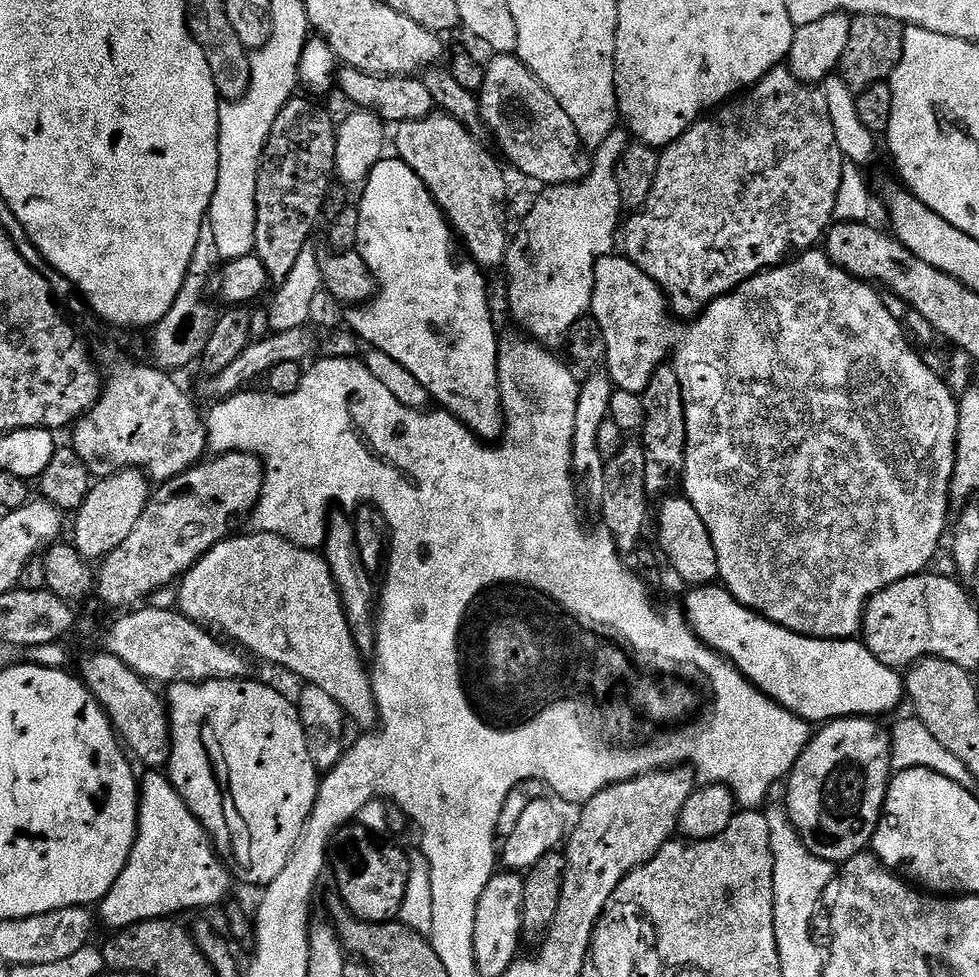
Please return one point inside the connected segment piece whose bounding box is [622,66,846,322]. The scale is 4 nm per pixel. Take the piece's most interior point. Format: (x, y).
(756, 178)

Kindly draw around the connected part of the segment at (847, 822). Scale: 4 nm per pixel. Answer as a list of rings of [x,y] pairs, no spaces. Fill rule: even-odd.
[[[857,714],[825,723],[802,750],[798,762],[786,777],[788,784],[788,817],[804,840],[804,845],[818,858],[829,860],[833,866],[843,865],[854,854],[871,845],[875,830],[884,809],[884,799],[890,791],[888,779],[894,776],[892,766],[892,741],[889,733],[880,729],[876,720]]]

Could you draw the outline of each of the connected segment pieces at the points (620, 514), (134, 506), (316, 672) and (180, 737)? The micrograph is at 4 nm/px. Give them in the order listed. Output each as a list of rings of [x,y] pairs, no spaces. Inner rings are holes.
[[[625,439],[622,450],[614,454],[604,465],[604,493],[599,501],[598,508],[604,515],[603,527],[614,538],[616,547],[621,553],[632,554],[645,539],[644,527],[649,527],[648,500],[650,494],[646,490],[646,454],[644,445],[639,439]]]
[[[139,468],[115,472],[112,476],[97,479],[91,485],[84,504],[75,513],[76,529],[71,536],[85,560],[99,562],[122,546],[126,538],[130,538],[130,530],[138,526],[138,518],[142,518],[142,510],[146,510],[149,495],[150,481]]]
[[[253,531],[251,535],[233,535],[221,540],[183,573],[178,587],[178,611],[198,625],[221,628],[229,636],[229,641],[237,640],[232,642],[241,649],[249,648],[254,655],[301,676],[308,684],[326,690],[326,694],[330,694],[330,698],[342,706],[345,717],[364,728],[360,730],[375,729],[378,717],[372,677],[366,667],[365,657],[357,650],[350,634],[340,592],[336,589],[332,571],[323,555],[310,548],[294,546],[286,538],[274,534]]]
[[[241,678],[239,680],[178,680],[175,684],[169,684],[166,688],[166,703],[168,705],[168,721],[172,727],[172,753],[166,765],[166,775],[171,780],[174,790],[186,802],[186,806],[198,818],[200,825],[208,831],[208,837],[212,839],[212,847],[216,849],[217,856],[224,861],[229,873],[237,881],[244,884],[260,884],[266,886],[282,874],[286,862],[290,862],[290,854],[302,834],[302,826],[310,818],[314,810],[314,802],[318,798],[318,790],[322,779],[316,763],[310,758],[310,750],[306,746],[306,734],[302,730],[300,711],[295,703],[287,700],[276,688],[268,684],[259,684],[253,678]]]

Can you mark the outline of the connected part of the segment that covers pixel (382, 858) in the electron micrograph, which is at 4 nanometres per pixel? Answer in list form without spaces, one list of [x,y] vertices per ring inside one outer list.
[[[353,822],[339,828],[328,846],[327,863],[330,876],[336,879],[343,907],[359,920],[371,924],[386,924],[395,921],[400,914],[402,898],[406,898],[406,878],[410,856],[396,844],[387,844],[384,838],[373,834]]]

